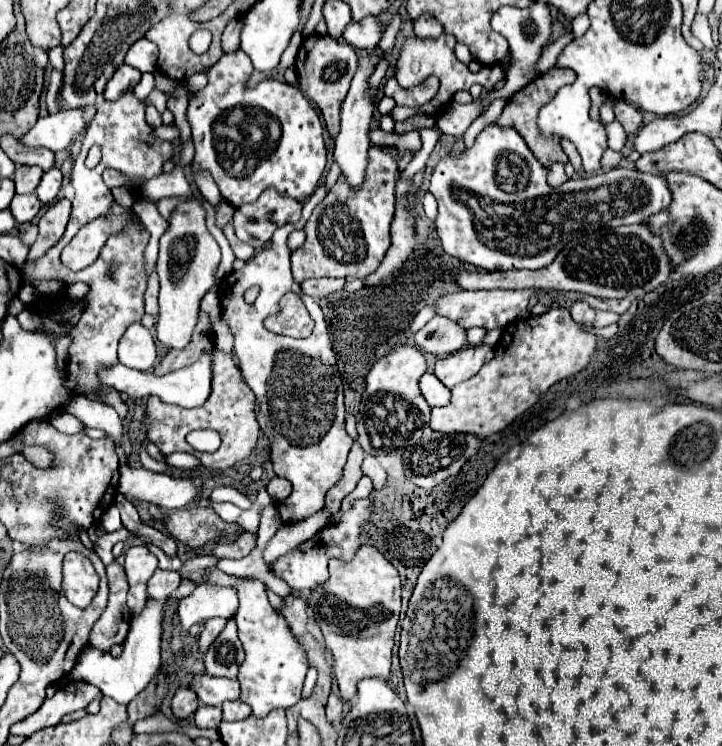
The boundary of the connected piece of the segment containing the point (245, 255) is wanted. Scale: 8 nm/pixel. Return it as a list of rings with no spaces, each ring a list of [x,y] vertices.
[[[226,225],[226,229],[224,229],[224,235],[226,235],[226,239],[230,241],[230,247],[232,247],[232,251],[234,251],[236,259],[248,261],[248,259],[254,255],[254,249],[252,249],[248,243],[242,243],[242,241],[240,241],[240,239],[234,235],[234,229],[232,229],[232,225]]]

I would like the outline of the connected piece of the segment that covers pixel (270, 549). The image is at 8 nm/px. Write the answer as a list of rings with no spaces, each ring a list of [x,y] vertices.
[[[318,511],[316,515],[304,519],[304,521],[298,521],[294,525],[282,525],[276,535],[270,539],[270,543],[266,545],[264,549],[264,561],[266,563],[272,563],[276,561],[278,557],[286,555],[288,551],[296,549],[300,543],[308,541],[312,535],[316,535],[322,527],[326,527],[330,519],[330,513],[322,513]]]

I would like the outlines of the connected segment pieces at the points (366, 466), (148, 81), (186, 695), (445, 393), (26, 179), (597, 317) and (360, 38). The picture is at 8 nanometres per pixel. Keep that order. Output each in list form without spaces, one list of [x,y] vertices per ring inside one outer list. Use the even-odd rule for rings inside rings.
[[[366,455],[364,463],[362,463],[362,473],[374,481],[374,489],[380,489],[386,483],[386,471],[380,467],[376,457],[372,457],[372,455]]]
[[[142,73],[140,83],[134,87],[134,95],[144,101],[152,91],[156,89],[156,75],[154,73]]]
[[[186,685],[186,687],[180,687],[172,699],[172,713],[178,717],[178,719],[184,719],[188,715],[192,715],[194,711],[198,709],[198,697],[196,693]]]
[[[424,373],[420,377],[420,391],[430,407],[448,405],[448,401],[450,401],[450,389],[444,387],[434,373]]]
[[[26,165],[18,167],[12,177],[12,181],[16,183],[16,193],[34,193],[34,189],[40,183],[42,173],[44,171],[36,169],[36,167],[26,167]]]
[[[594,311],[594,317],[592,317],[592,321],[590,321],[590,325],[592,327],[606,327],[606,325],[610,325],[610,323],[618,323],[618,319],[620,319],[620,315],[614,315],[614,313],[606,313],[606,311]]]
[[[364,17],[362,21],[350,21],[342,33],[342,41],[356,49],[372,49],[382,37],[382,27],[376,17]]]

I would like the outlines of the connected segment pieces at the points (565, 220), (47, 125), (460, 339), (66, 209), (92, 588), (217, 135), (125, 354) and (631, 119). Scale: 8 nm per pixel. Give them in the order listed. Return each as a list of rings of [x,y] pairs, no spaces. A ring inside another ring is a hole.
[[[488,125],[482,129],[474,145],[466,147],[460,157],[442,157],[430,179],[430,193],[438,201],[436,231],[444,251],[486,271],[546,267],[554,261],[560,249],[580,233],[600,227],[642,223],[648,215],[668,207],[672,199],[670,189],[662,177],[640,173],[632,167],[614,167],[592,177],[568,179],[564,185],[552,189],[546,183],[546,167],[536,157],[532,157],[532,151],[524,143],[522,135],[512,127],[500,125]]]
[[[62,109],[54,115],[44,115],[22,137],[30,147],[46,147],[50,151],[62,151],[70,145],[72,135],[84,131],[84,109]]]
[[[434,317],[430,319],[416,335],[416,345],[432,355],[448,355],[456,353],[466,345],[466,333],[460,325],[446,317]]]
[[[58,199],[54,205],[50,205],[50,209],[40,217],[40,223],[38,223],[40,233],[34,245],[30,247],[26,263],[38,261],[52,245],[60,241],[60,237],[64,235],[66,223],[70,219],[70,211],[72,211],[72,205],[68,199]]]
[[[68,553],[64,557],[62,575],[62,589],[66,599],[80,609],[88,607],[98,591],[98,575],[92,563],[80,553]]]
[[[242,49],[226,53],[226,59],[222,55],[222,59],[208,69],[208,85],[190,97],[186,119],[192,127],[192,141],[196,149],[192,165],[208,169],[222,197],[234,207],[256,201],[256,197],[270,185],[304,203],[314,193],[326,167],[326,145],[320,117],[304,93],[286,81],[264,79],[258,85],[248,87],[252,71],[254,67]]]
[[[140,323],[130,325],[124,337],[120,339],[118,359],[122,365],[138,371],[148,371],[156,359],[156,345],[152,333]]]
[[[612,101],[612,109],[614,109],[614,115],[616,115],[616,121],[620,121],[626,129],[628,135],[634,135],[642,123],[642,113],[634,107],[634,105],[628,105],[626,101]]]

